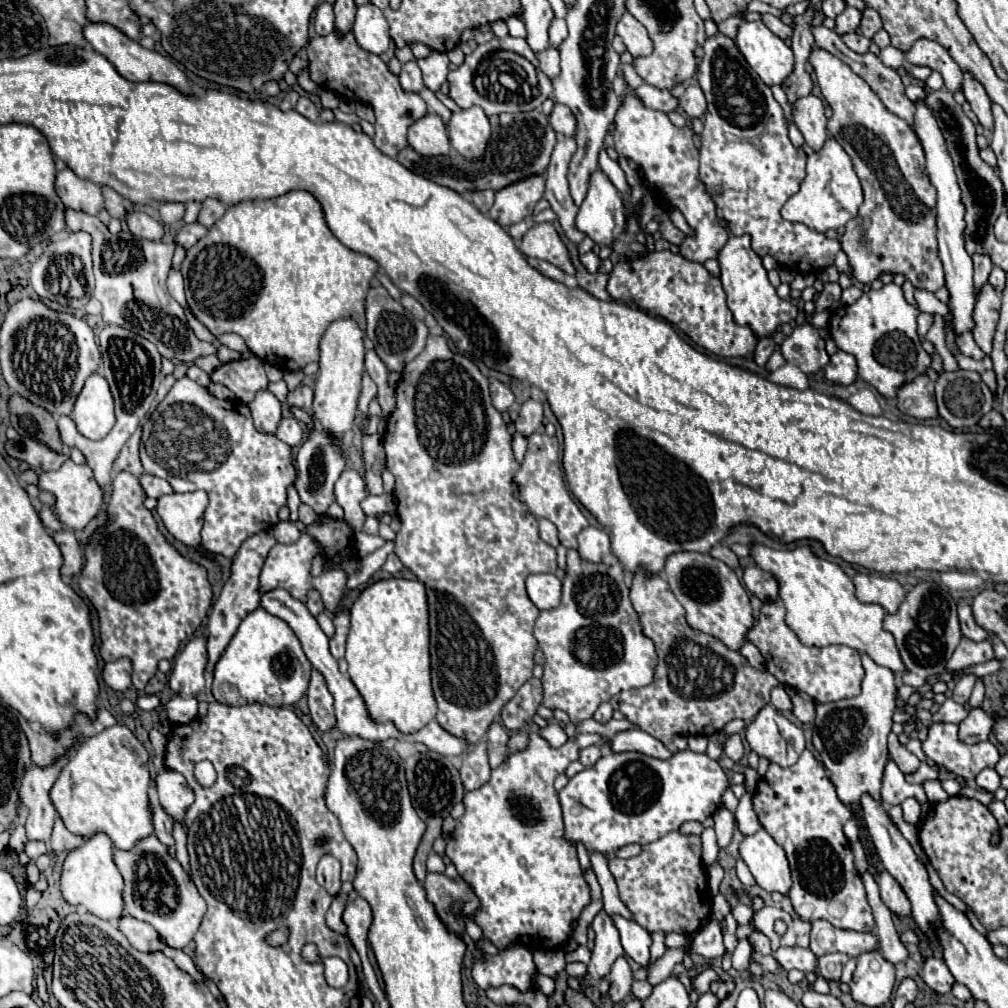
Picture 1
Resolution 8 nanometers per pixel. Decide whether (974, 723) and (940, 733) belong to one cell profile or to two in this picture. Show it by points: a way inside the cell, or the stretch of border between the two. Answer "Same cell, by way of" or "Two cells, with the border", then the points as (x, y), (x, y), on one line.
Two cells, with the border (958, 725), (959, 740), (962, 740), (965, 744), (973, 745), (978, 744), (979, 742), (988, 741)

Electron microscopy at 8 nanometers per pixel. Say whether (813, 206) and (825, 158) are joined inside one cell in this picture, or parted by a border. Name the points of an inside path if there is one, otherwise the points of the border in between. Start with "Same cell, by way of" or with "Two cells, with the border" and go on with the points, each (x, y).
Same cell, by way of (821, 183)

